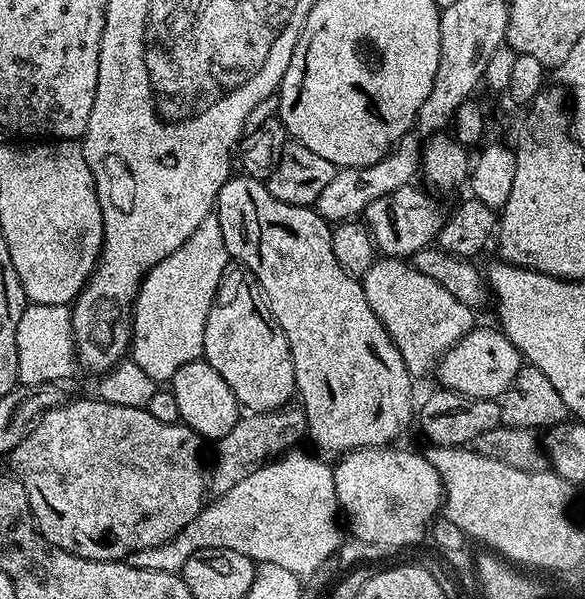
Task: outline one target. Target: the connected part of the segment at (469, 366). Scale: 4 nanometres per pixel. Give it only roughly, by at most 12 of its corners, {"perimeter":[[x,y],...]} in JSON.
{"perimeter":[[469,331],[438,360],[447,391],[501,400],[524,360],[505,331]]}

